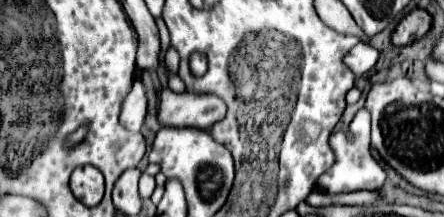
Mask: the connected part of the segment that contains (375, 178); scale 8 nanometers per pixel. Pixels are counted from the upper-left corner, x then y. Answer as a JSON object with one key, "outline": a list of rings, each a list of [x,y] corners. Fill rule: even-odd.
{"outline":[[[360,109],[352,119],[348,131],[338,131],[330,135],[330,147],[336,153],[336,163],[318,179],[316,187],[328,193],[348,193],[348,191],[374,191],[386,181],[386,173],[374,161],[370,153],[370,115],[366,109]]]}

